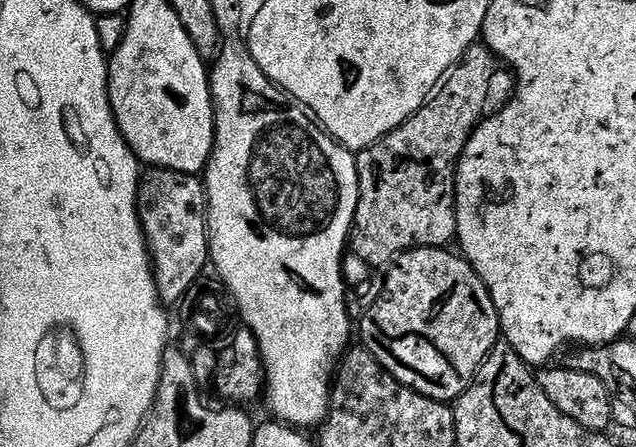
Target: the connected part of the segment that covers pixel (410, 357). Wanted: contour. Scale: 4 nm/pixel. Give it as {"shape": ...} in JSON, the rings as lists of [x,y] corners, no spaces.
{"shape":[[[420,247],[400,254],[391,263],[393,266],[384,286],[377,293],[376,302],[368,314],[370,320],[360,326],[361,341],[389,373],[422,395],[445,404],[457,401],[462,393],[475,387],[479,373],[484,378],[496,376],[501,363],[497,359],[487,359],[498,344],[502,328],[489,283],[465,257],[448,250],[445,247]]]}

